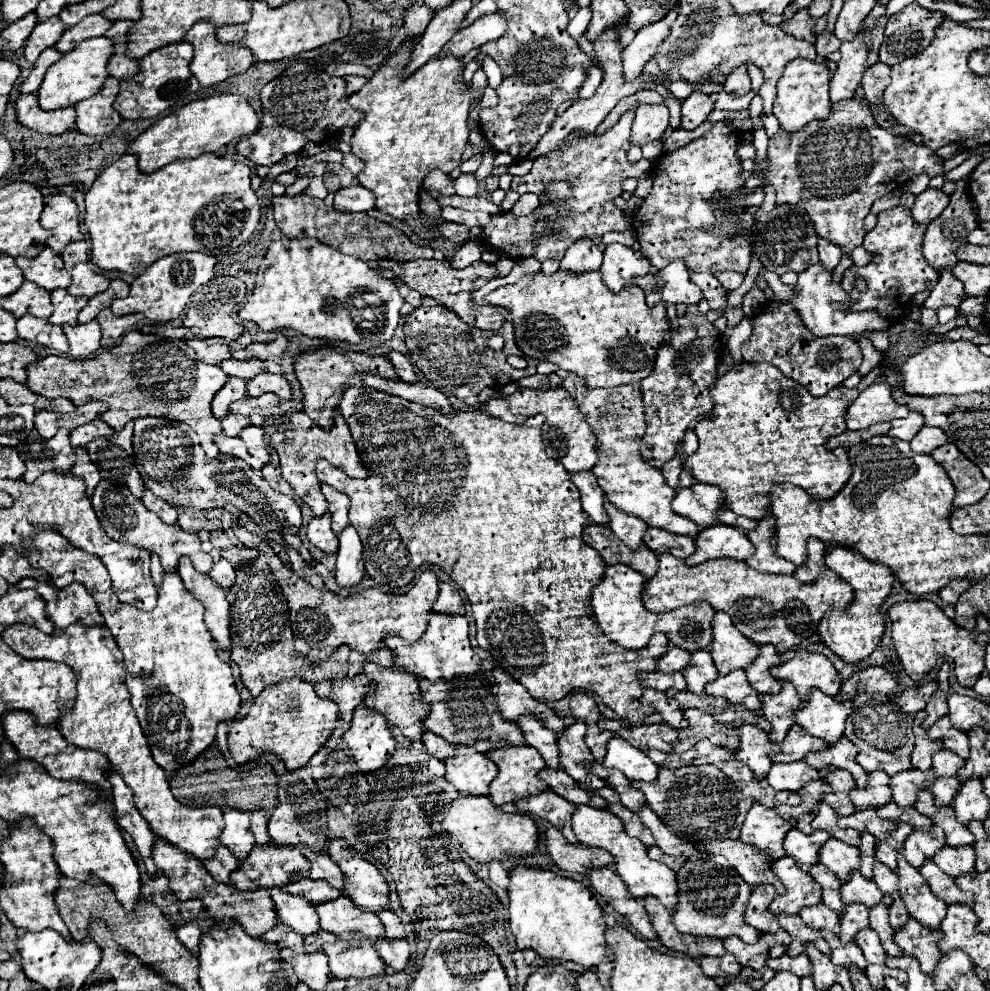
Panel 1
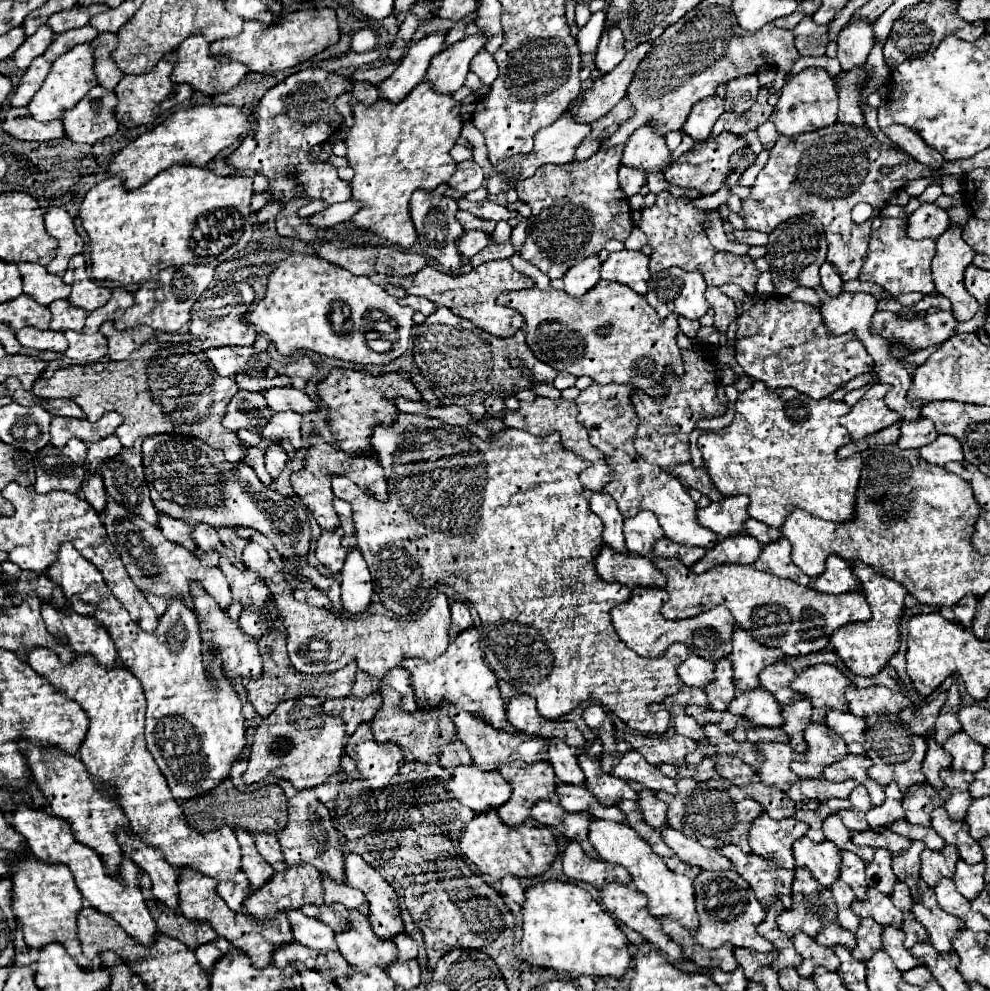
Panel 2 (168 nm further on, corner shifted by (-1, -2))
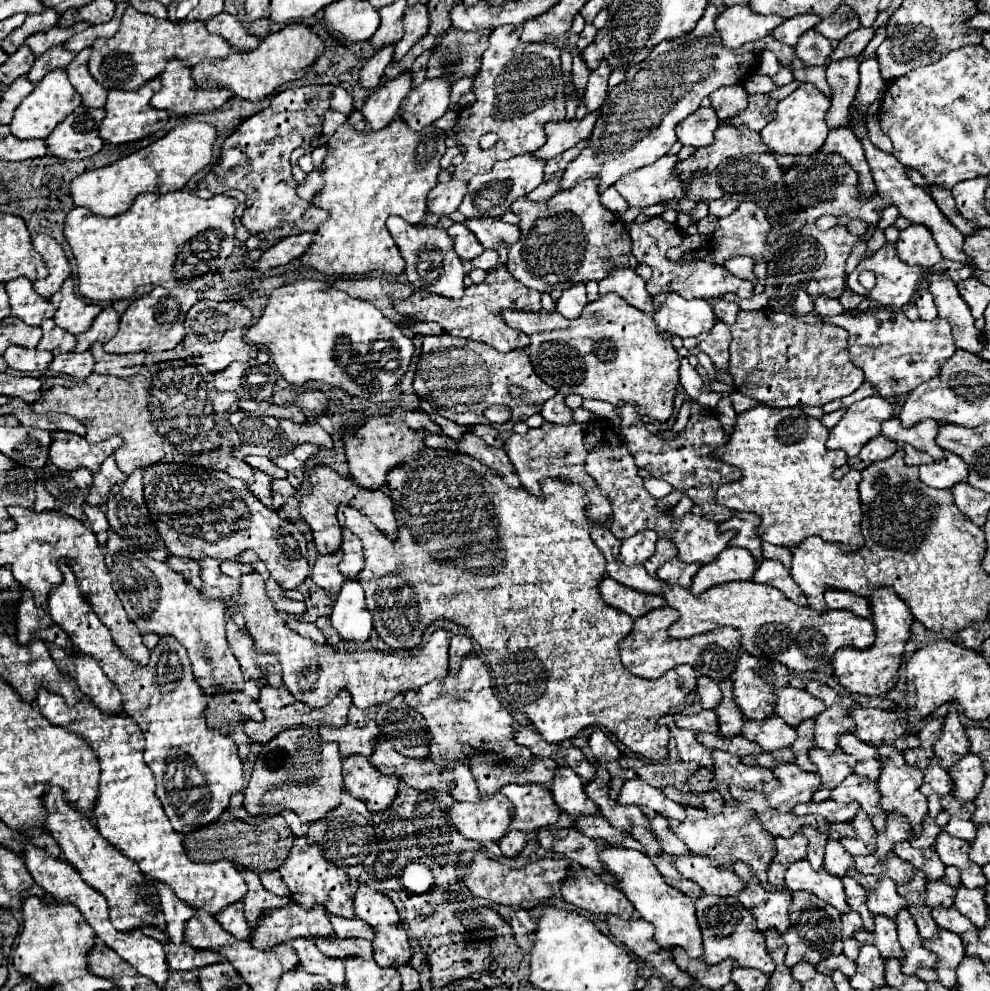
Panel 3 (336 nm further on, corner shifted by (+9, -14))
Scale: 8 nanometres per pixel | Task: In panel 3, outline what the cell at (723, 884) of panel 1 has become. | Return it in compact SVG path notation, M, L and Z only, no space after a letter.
M702 894L696 900L696 916L698 916L698 924L702 928L702 944L704 944L704 962L706 964L718 964L726 958L736 960L740 966L748 966L748 968L758 968L764 974L772 974L774 972L774 962L766 952L766 944L764 944L764 934L756 928L756 918L742 908L742 904L738 902L736 896L708 896Z

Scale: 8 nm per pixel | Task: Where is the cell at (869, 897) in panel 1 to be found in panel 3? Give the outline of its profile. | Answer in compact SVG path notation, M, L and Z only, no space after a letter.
M874 916L874 930L856 930L856 940L874 944L880 950L882 958L902 958L902 946L896 936L896 926L888 916Z

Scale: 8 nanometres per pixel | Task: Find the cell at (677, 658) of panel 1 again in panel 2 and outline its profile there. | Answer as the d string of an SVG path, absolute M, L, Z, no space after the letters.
M690 654L688 660L678 668L678 676L682 678L682 682L686 686L694 686L694 688L706 688L708 682L714 682L714 664Z

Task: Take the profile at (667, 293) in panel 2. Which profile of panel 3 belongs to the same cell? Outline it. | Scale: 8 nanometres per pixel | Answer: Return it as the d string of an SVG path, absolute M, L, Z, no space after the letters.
M662 292L652 296L652 304L652 320L662 332L688 338L700 336L714 326L714 312L710 304L702 298L686 300L676 292Z

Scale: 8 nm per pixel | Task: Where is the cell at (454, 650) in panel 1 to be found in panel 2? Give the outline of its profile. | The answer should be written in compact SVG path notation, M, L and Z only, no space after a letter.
M468 628L464 632L458 634L458 638L454 642L450 642L448 650L432 660L420 660L420 658L408 658L402 662L402 668L406 668L412 676L412 686L416 692L416 704L422 710L430 710L430 708L438 708L444 700L448 700L448 704L458 704L462 710L480 716L484 722L492 724L498 730L516 734L518 730L512 730L512 724L508 722L506 716L506 702L502 700L500 688L498 688L498 678L494 676L494 672L486 666L484 662L484 654L480 650L480 636L476 632L476 628Z

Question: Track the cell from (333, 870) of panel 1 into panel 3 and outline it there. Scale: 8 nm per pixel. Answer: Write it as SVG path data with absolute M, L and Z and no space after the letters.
M328 914L328 918L330 918L330 924L334 926L334 932L336 932L338 938L366 938L366 940L374 938L370 926L356 916L354 918L344 918L344 916Z

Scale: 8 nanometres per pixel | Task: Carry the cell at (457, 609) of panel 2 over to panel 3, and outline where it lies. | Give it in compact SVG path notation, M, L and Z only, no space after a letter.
M454 634L450 638L450 650L448 650L448 656L450 656L450 672L458 670L458 662L472 652L472 640L464 634Z

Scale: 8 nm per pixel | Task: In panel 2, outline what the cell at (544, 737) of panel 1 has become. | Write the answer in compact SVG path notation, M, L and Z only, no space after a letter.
M548 738L550 748L548 748L548 762L556 770L556 780L558 784L574 784L580 786L584 784L584 772L578 764L580 750L570 748L558 738Z

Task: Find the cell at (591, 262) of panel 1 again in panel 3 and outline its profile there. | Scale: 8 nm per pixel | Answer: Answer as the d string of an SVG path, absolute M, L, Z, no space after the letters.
M584 282L572 284L562 292L562 296L556 300L556 312L560 312L566 318L578 318L582 308L588 304L586 298L586 286Z

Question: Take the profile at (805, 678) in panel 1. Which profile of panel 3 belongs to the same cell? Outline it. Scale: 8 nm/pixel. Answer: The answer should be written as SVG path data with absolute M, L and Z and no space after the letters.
M816 680L808 682L806 690L826 704L826 708L814 718L814 742L818 748L836 750L838 734L854 732L854 722L850 722L850 708L854 708L856 702L850 696L842 696Z

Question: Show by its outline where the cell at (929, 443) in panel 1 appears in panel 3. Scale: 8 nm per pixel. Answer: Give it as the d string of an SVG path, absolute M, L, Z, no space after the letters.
M944 452L938 462L920 466L920 480L932 488L950 488L954 482L966 480L966 464L956 454Z

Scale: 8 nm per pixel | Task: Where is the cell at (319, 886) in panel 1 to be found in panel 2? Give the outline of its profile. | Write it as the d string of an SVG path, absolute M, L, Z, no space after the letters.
M306 904L304 908L302 908L302 912L306 914L306 916L310 916L310 918L316 918L318 922L324 922L324 924L328 924L328 926L332 926L332 930L336 932L336 930L348 930L348 910L344 910L344 906L328 906L328 904L324 904L324 906L310 906L310 904Z

